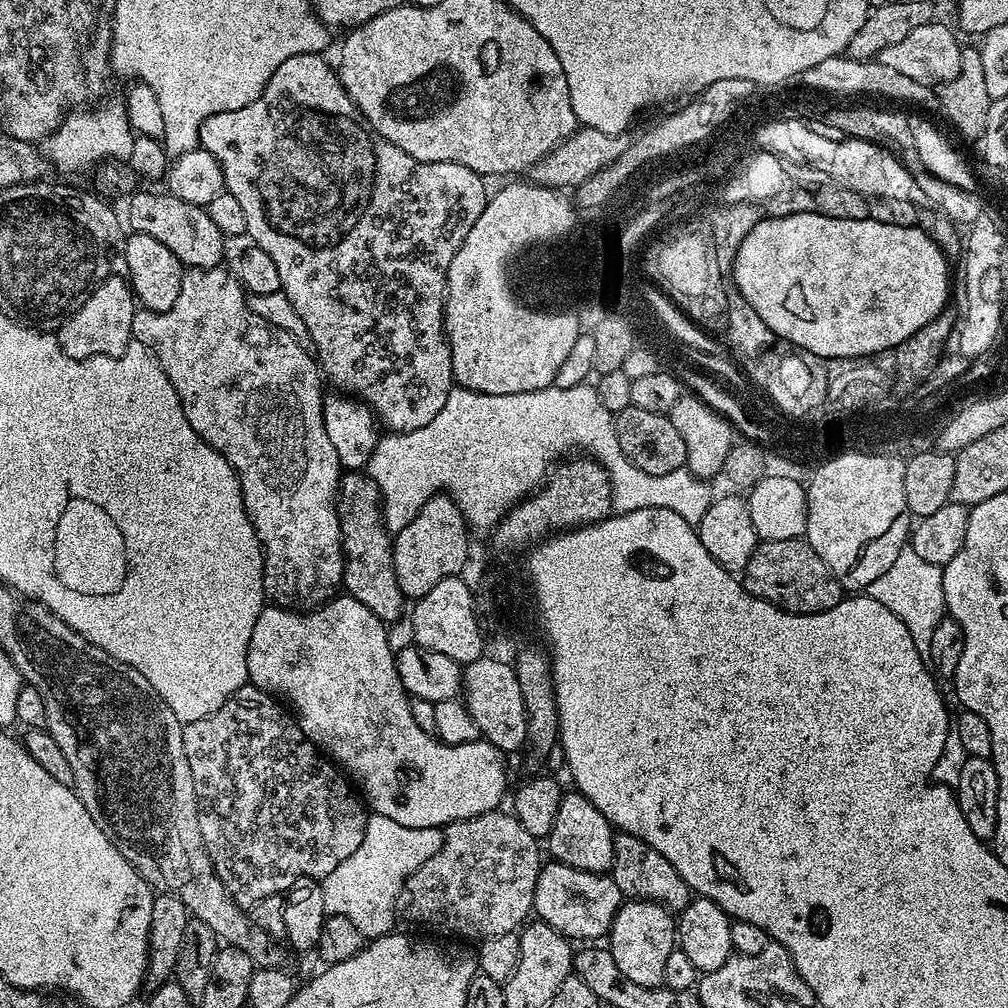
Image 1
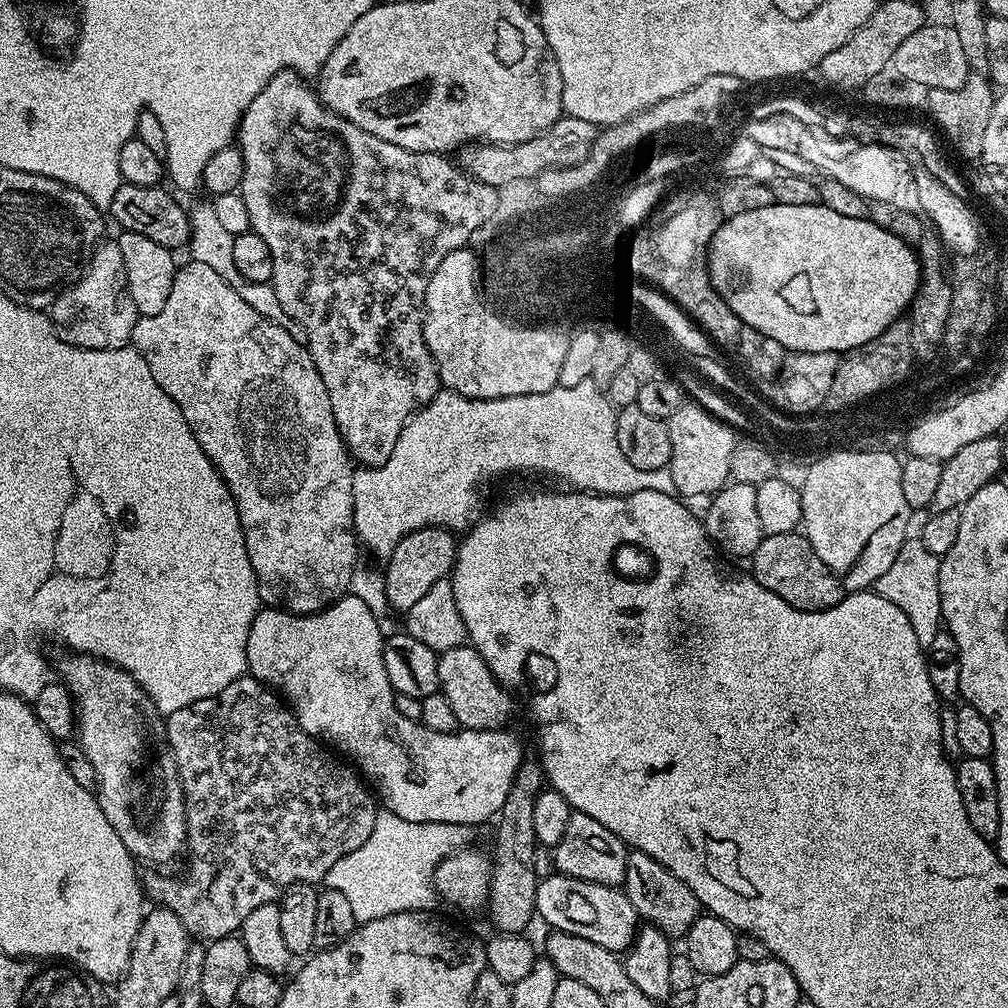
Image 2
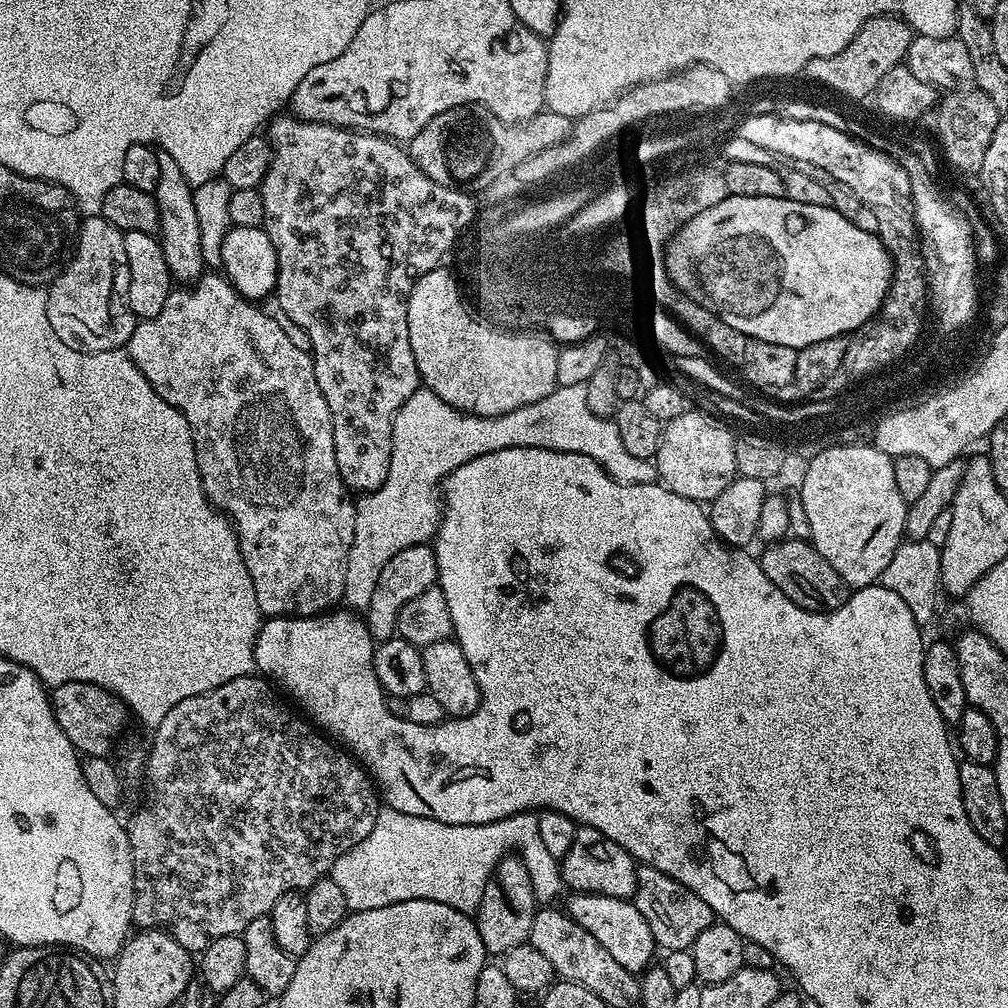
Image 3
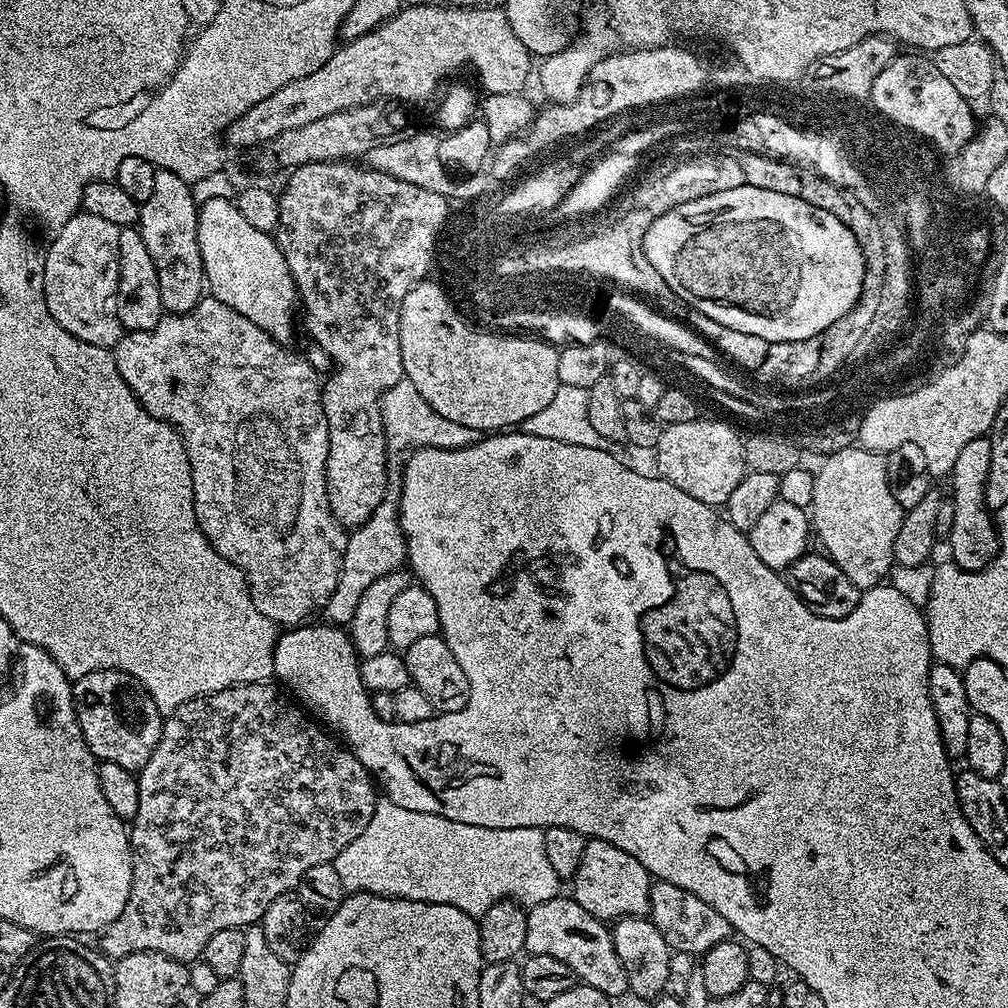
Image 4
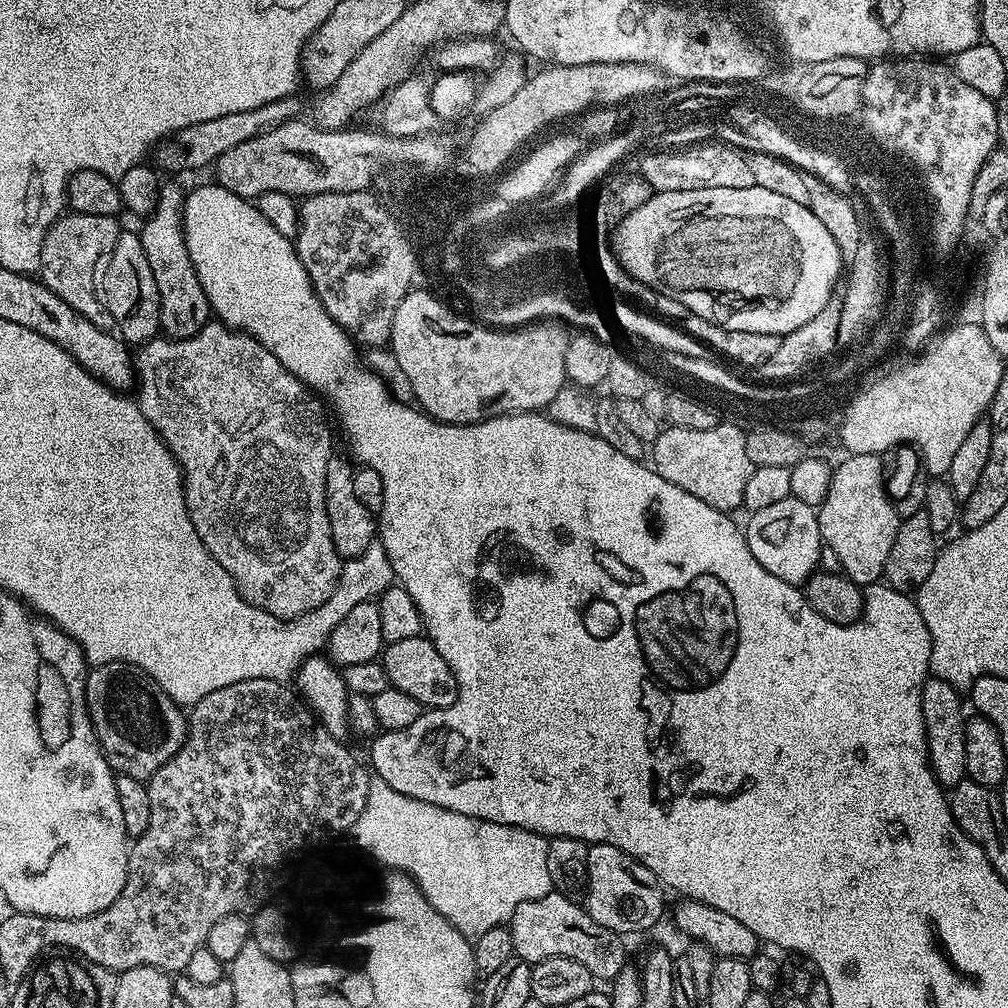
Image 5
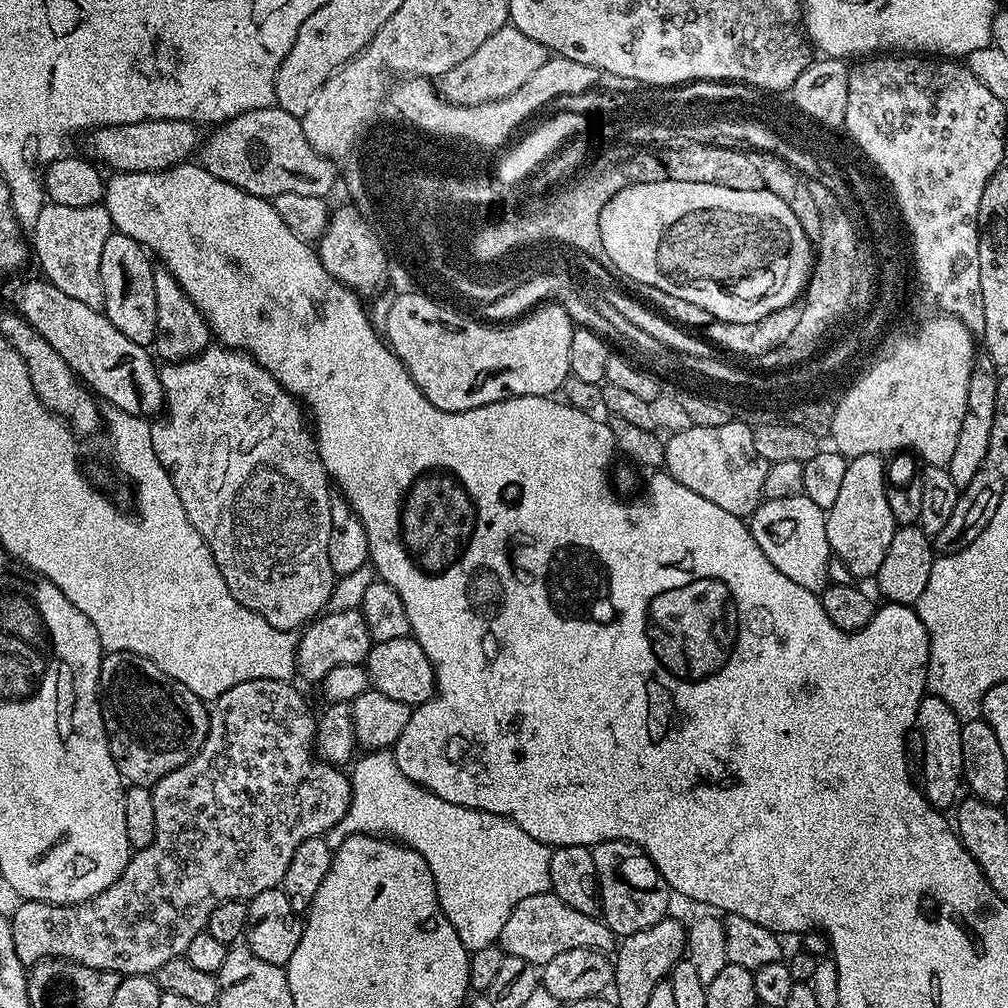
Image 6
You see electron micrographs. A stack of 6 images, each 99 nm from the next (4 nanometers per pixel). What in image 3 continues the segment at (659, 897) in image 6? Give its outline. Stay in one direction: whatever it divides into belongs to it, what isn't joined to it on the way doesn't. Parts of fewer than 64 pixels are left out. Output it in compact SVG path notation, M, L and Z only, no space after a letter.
M577 827L570 854L560 861L560 878L565 889L572 892L589 892L602 894L610 898L632 900L636 895L637 861L632 859L618 842L610 842L606 834L593 828Z

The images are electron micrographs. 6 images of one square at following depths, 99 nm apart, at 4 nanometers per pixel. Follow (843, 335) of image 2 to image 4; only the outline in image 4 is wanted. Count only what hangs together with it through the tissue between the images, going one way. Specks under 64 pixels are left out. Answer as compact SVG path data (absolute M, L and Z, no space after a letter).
M738 188L736 192L720 192L720 196L708 196L708 200L696 200L696 204L679 204L673 208L665 208L648 224L642 232L644 238L643 263L662 276L662 282L666 286L675 289L678 298L685 298L691 311L701 312L713 325L725 328L732 325L741 334L756 332L757 336L765 337L775 334L780 338L794 338L794 334L805 334L825 329L832 322L838 321L847 311L851 310L860 298L864 274L864 258L862 252L856 252L856 244L852 244L852 236L832 220L832 216L814 214L814 210L808 209L808 204L803 196L795 196L788 200L788 196L772 196L772 192L756 192L754 188Z

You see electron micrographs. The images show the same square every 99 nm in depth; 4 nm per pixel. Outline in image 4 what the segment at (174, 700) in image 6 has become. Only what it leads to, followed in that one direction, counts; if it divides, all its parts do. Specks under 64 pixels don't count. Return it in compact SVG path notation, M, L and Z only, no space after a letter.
M94 670L94 674L86 674L72 681L72 701L76 703L76 717L82 726L82 738L86 738L86 746L90 746L97 761L115 762L117 766L134 773L139 773L146 762L150 762L150 754L154 754L154 748L160 741L165 717L156 709L138 678L122 670Z

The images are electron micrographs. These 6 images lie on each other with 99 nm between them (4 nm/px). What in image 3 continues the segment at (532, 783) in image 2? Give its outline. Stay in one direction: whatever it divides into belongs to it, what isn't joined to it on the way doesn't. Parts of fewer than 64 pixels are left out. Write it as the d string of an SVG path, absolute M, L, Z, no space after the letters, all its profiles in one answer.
M516 854L505 856L496 864L474 913L476 929L478 934L482 934L485 953L492 958L502 958L507 952L514 950L514 946L528 943L530 926L534 926L537 911L538 901L524 861Z

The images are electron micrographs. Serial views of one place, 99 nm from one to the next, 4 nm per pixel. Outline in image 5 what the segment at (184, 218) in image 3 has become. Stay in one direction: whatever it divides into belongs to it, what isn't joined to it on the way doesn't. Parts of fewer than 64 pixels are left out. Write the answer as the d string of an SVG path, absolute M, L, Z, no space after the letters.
M161 183L156 194L156 206L143 221L144 229L139 229L138 232L142 250L146 250L146 259L150 262L150 271L154 274L154 282L158 286L160 332L169 340L185 340L198 334L198 330L205 328L213 315L206 298L206 290L202 290L202 282L198 282L198 274L186 250L185 195L185 189L180 189L178 185Z

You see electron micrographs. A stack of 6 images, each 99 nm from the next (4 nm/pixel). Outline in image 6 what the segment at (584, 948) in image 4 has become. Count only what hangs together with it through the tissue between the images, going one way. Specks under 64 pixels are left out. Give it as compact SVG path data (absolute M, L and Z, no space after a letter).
M549 890L530 898L522 898L522 902L518 902L514 910L510 910L510 918L506 918L506 926L502 926L498 944L507 955L526 958L526 962L543 966L550 962L550 958L566 954L566 950L575 948L593 948L599 952L611 953L617 947L618 940L603 919L587 916L566 906L562 898Z

